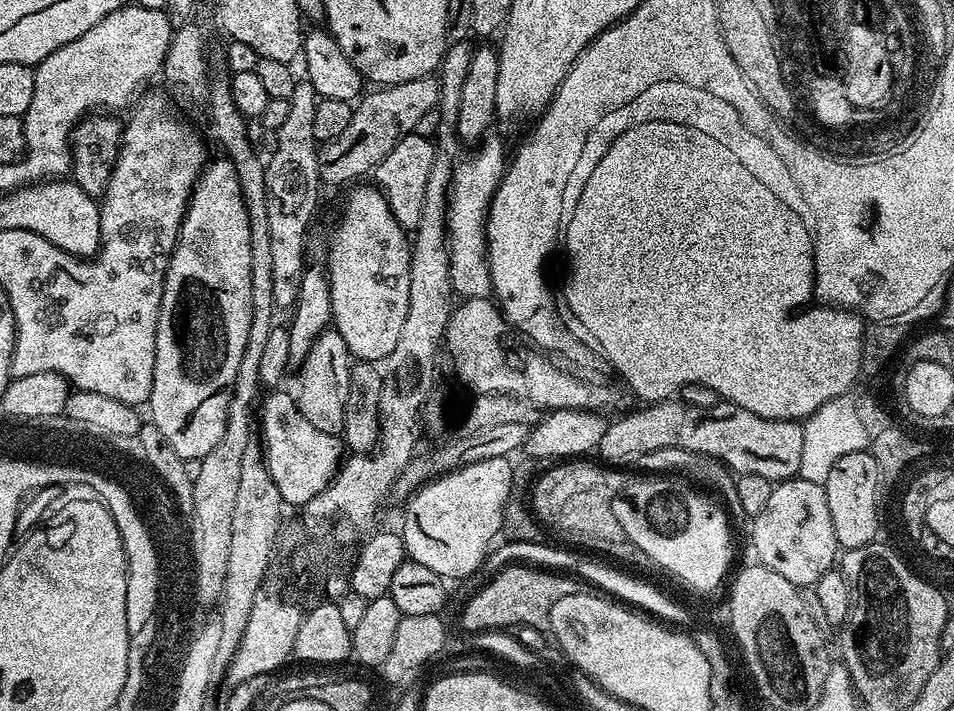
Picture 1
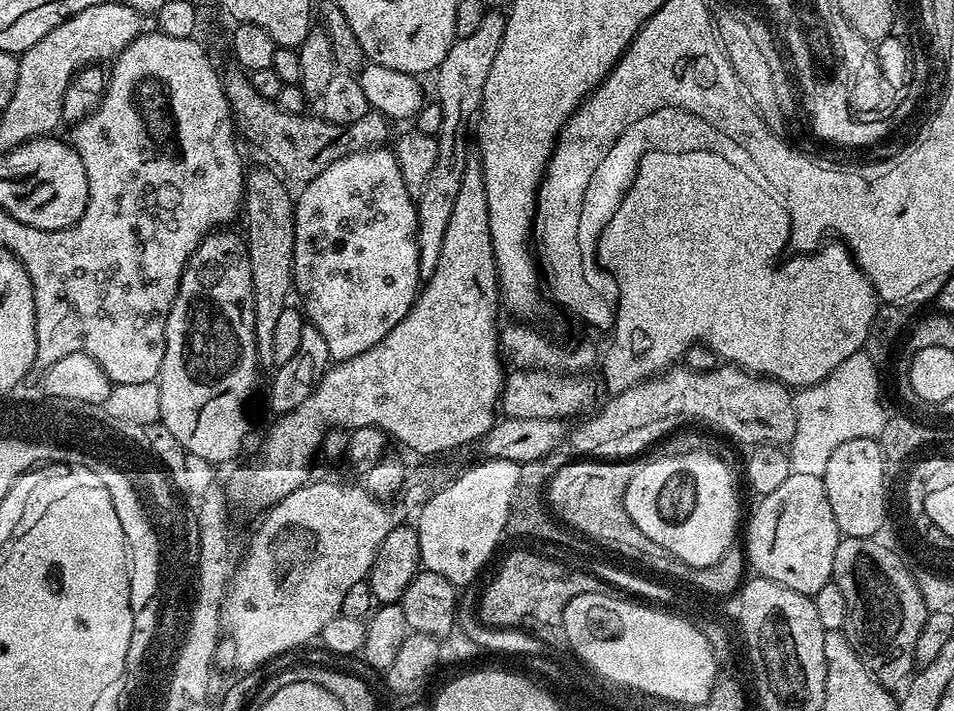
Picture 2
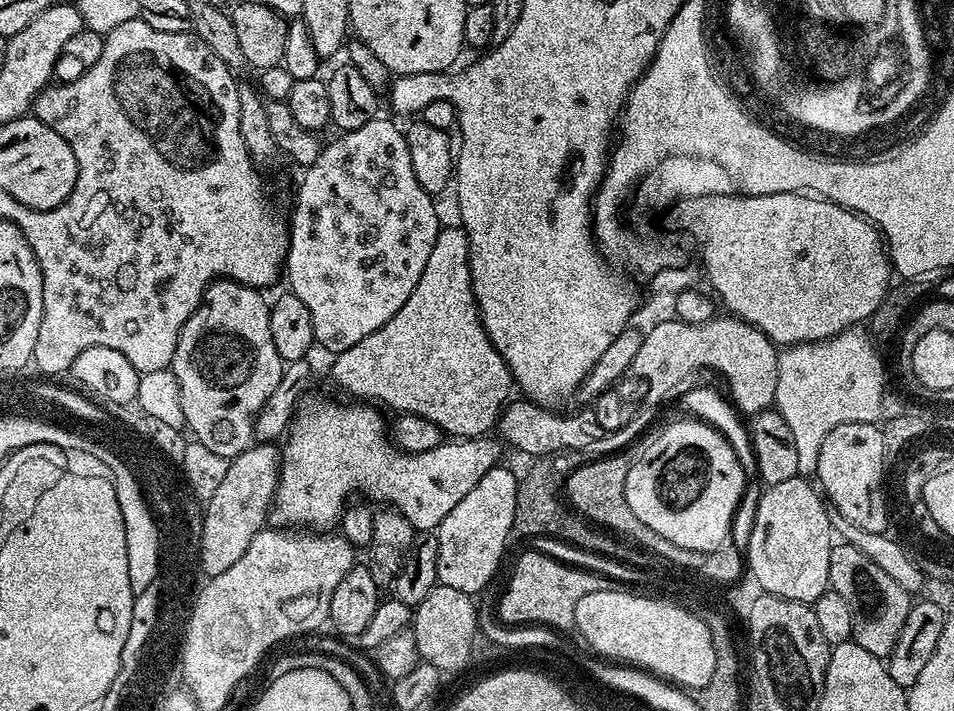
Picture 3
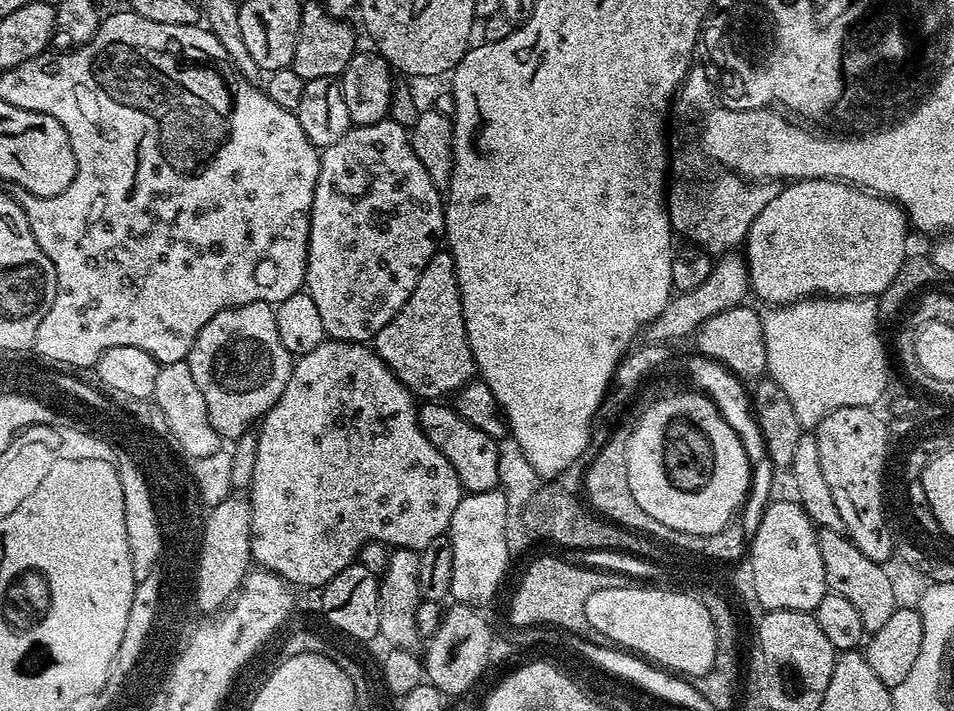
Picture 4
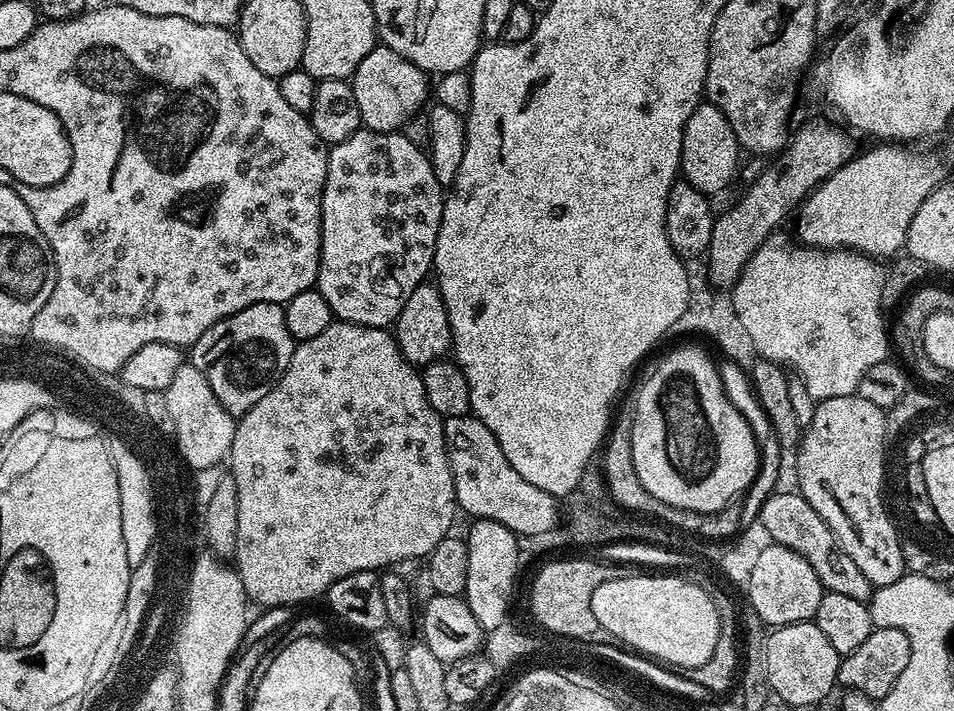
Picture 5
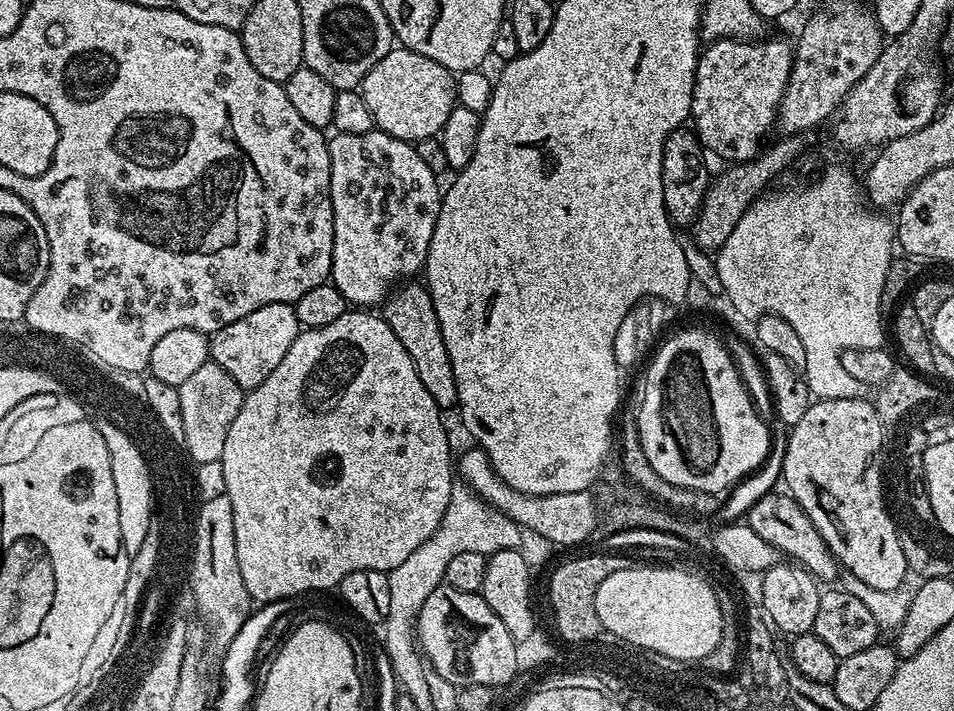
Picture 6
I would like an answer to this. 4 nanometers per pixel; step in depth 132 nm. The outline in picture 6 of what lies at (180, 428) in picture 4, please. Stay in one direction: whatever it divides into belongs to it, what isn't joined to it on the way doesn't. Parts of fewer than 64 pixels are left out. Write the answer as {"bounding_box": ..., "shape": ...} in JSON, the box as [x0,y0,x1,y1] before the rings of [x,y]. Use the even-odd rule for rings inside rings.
{"bounding_box":[178,362,246,466],"shape":[[[211,362],[198,366],[198,370],[194,370],[194,374],[190,374],[190,378],[186,378],[186,382],[178,385],[180,397],[182,398],[182,434],[187,439],[188,449],[193,458],[194,463],[201,466],[206,462],[214,462],[222,458],[222,446],[226,446],[226,433],[230,430],[230,422],[234,422],[234,418],[238,418],[238,410],[242,410],[242,402],[246,395],[245,389],[238,386],[238,382],[234,382],[234,378],[230,378],[230,374],[226,374],[226,370],[222,370],[222,366]]]}

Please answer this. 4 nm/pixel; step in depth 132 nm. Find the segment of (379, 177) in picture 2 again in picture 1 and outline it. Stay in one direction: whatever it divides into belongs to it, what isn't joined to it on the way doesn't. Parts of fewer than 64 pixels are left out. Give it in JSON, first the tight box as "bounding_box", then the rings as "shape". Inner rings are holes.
{"bounding_box":[326,182,412,362],"shape":[[[360,182],[351,189],[352,193],[348,196],[348,201],[344,204],[344,209],[340,212],[340,221],[336,224],[336,229],[332,232],[332,241],[328,244],[328,264],[326,271],[328,273],[328,285],[330,286],[330,302],[332,303],[332,324],[334,329],[345,339],[348,351],[357,361],[360,362],[383,362],[387,360],[390,350],[398,346],[398,338],[402,338],[402,325],[406,322],[406,310],[410,306],[410,258],[412,249],[410,247],[409,233],[390,214],[390,206],[386,198],[380,193],[379,188],[368,182]]]}

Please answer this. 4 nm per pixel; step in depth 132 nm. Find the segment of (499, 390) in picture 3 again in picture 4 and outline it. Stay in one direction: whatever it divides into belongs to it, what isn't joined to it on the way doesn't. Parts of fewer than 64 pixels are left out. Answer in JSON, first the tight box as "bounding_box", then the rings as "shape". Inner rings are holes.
{"bounding_box":[374,250,477,402],"shape":[[[438,250],[430,262],[426,262],[424,272],[418,278],[418,286],[414,286],[414,294],[406,298],[406,306],[402,306],[399,314],[378,330],[374,347],[388,369],[408,387],[413,397],[428,402],[451,397],[473,379],[477,366],[468,345],[451,252]]]}

